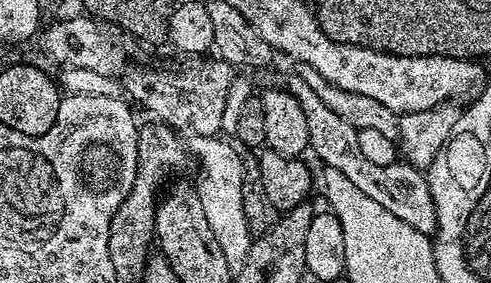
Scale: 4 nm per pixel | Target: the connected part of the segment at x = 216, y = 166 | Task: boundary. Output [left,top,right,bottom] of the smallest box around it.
[191,135,254,266]

